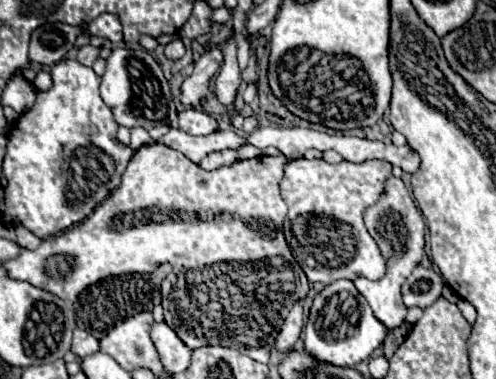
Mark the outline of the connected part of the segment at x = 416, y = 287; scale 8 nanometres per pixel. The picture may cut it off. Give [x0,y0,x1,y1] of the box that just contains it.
[402,266,444,308]

